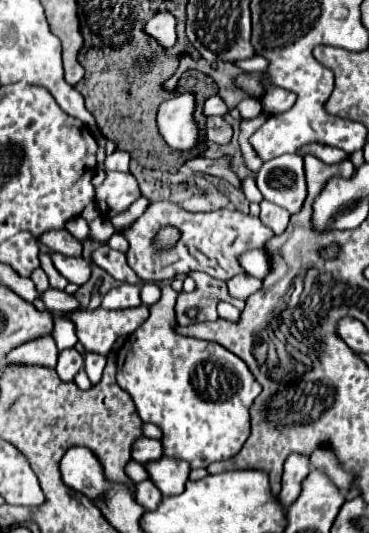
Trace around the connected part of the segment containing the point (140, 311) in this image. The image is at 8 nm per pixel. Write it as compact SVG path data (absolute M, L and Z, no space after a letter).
M139 305L125 311L107 311L101 307L95 311L79 309L79 313L75 313L71 319L77 327L77 337L83 347L87 347L89 353L107 355L117 337L131 335L147 317L149 307Z

